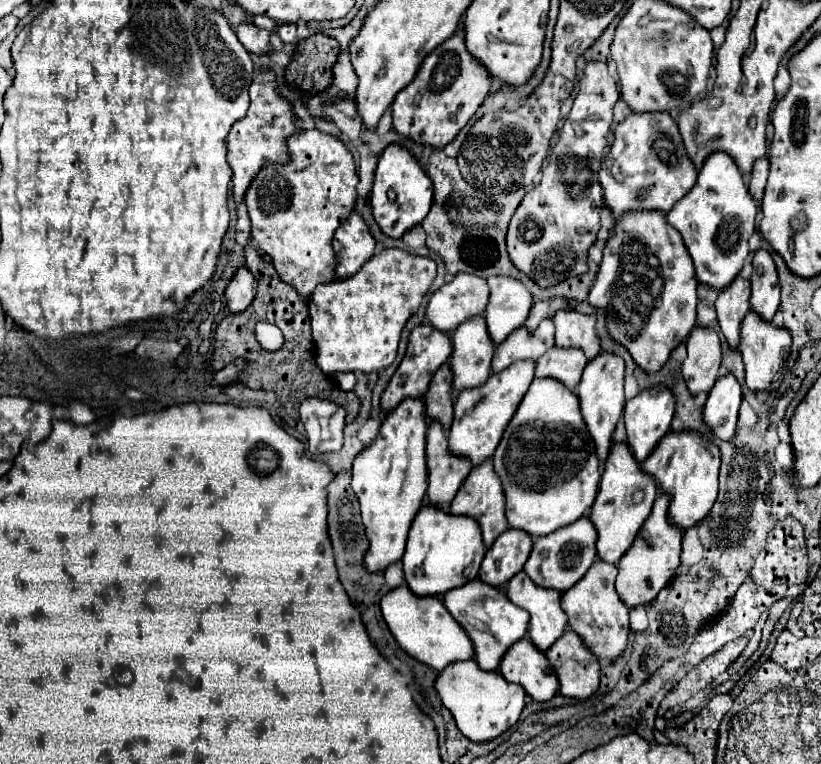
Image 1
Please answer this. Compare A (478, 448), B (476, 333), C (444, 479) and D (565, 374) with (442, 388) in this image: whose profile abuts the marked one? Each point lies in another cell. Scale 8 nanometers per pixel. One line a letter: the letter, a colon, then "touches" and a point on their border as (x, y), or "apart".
A: touches (453, 412)
B: touches (452, 376)
C: touches (439, 422)
D: apart

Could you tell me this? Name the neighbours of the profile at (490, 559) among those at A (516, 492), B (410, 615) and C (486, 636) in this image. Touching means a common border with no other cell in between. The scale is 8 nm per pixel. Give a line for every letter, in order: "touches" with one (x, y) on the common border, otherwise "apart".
A: touches (522, 530)
B: apart
C: touches (489, 583)

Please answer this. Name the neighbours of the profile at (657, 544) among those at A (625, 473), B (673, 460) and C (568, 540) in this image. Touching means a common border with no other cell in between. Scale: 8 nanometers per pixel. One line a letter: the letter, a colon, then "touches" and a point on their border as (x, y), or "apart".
A: touches (648, 514)
B: touches (667, 510)
C: apart

